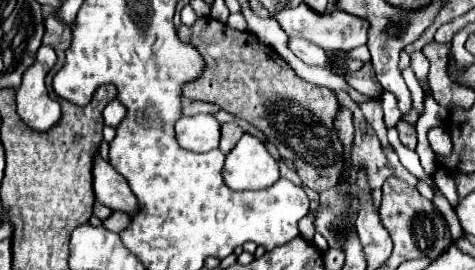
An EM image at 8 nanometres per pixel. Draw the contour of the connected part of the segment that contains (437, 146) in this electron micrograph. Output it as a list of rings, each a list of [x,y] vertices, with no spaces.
[[[440,126],[440,128],[430,128],[428,130],[428,142],[432,146],[432,150],[444,158],[448,158],[448,154],[452,154],[452,140],[448,134],[448,128]]]

